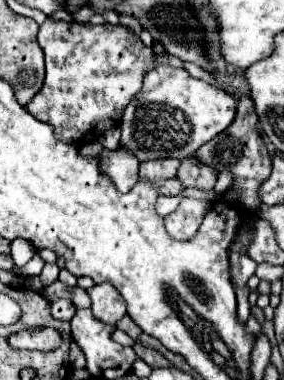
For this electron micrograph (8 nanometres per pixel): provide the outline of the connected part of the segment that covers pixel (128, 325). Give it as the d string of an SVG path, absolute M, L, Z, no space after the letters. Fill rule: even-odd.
M125 316L121 322L117 322L117 328L119 330L123 330L123 332L127 332L129 336L133 336L133 338L137 338L139 334L141 334L141 328L129 318L129 316Z

